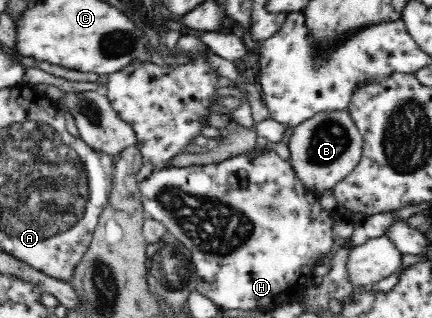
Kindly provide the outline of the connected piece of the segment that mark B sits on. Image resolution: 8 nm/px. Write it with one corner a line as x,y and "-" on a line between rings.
347,109
318,112
293,127
286,144
290,152
288,162
298,181
306,191
318,195
318,198
327,190
332,192
358,166
363,147
362,135

